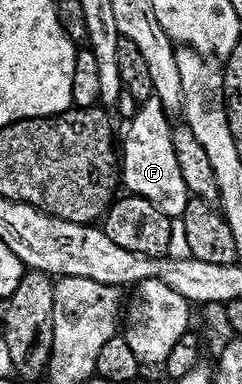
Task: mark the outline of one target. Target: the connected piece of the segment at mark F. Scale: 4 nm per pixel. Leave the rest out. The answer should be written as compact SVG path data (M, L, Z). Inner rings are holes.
M152 96L138 103L135 115L129 120L127 135L121 138L121 186L127 194L136 194L149 204L161 208L172 220L182 219L189 191L173 152L172 119L164 110L161 100Z

